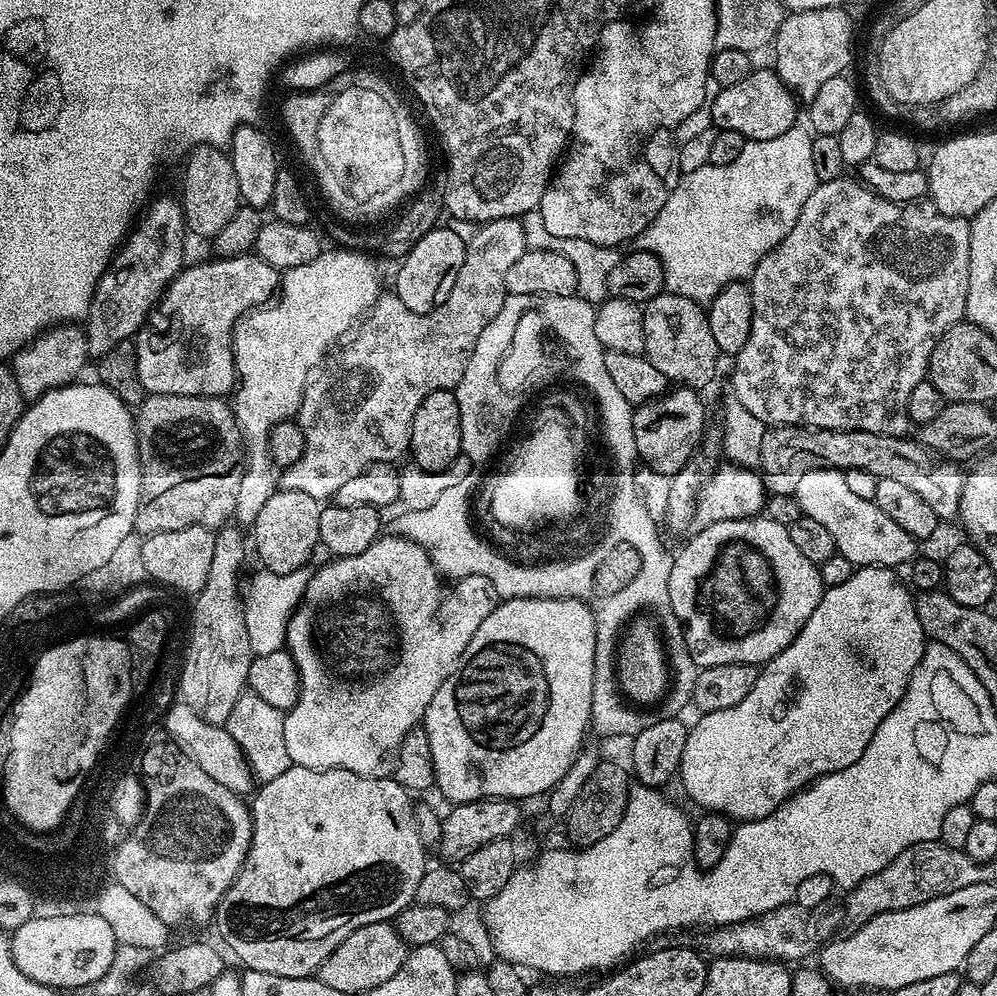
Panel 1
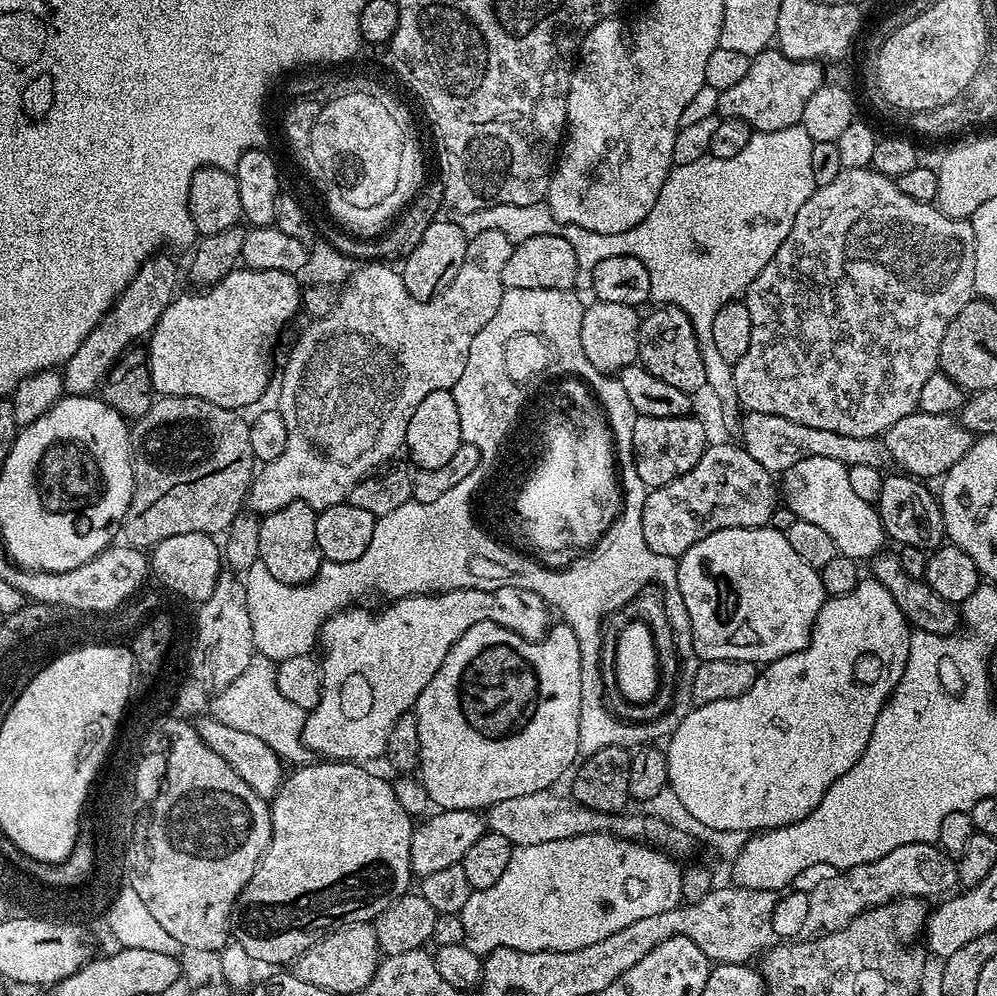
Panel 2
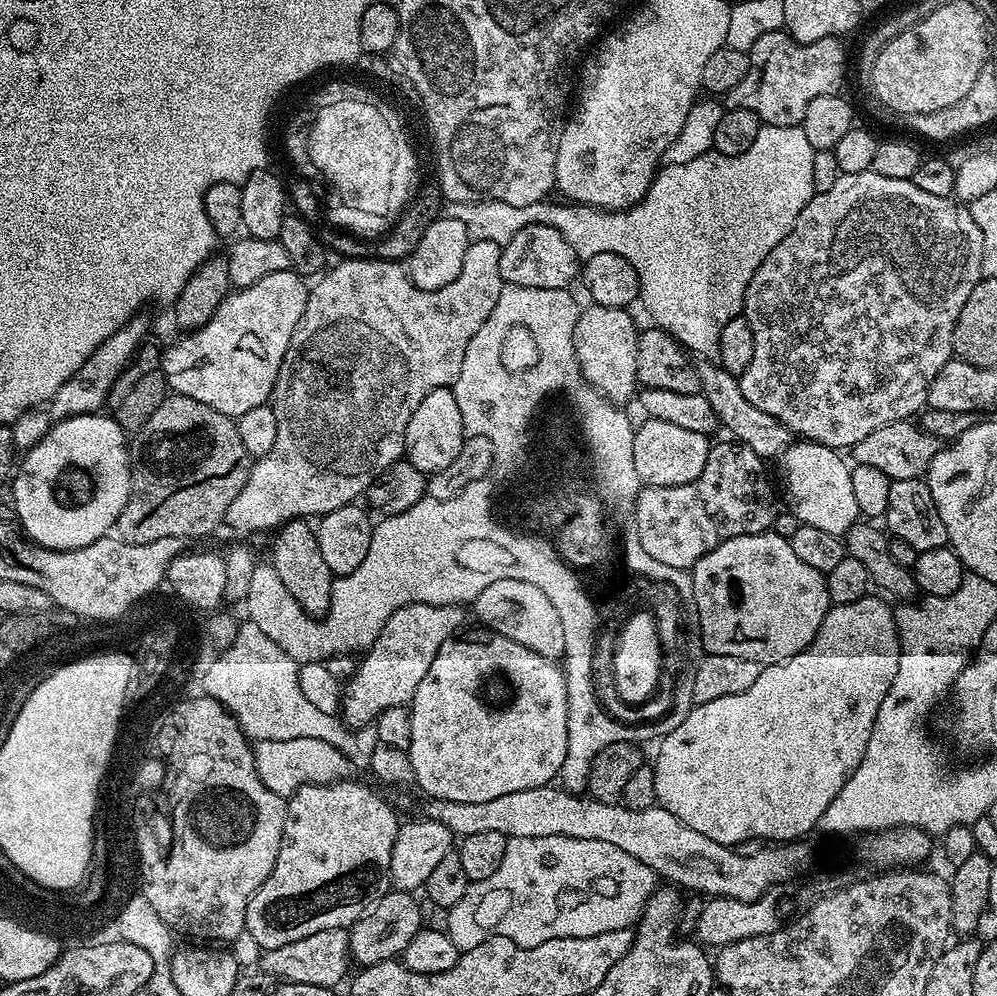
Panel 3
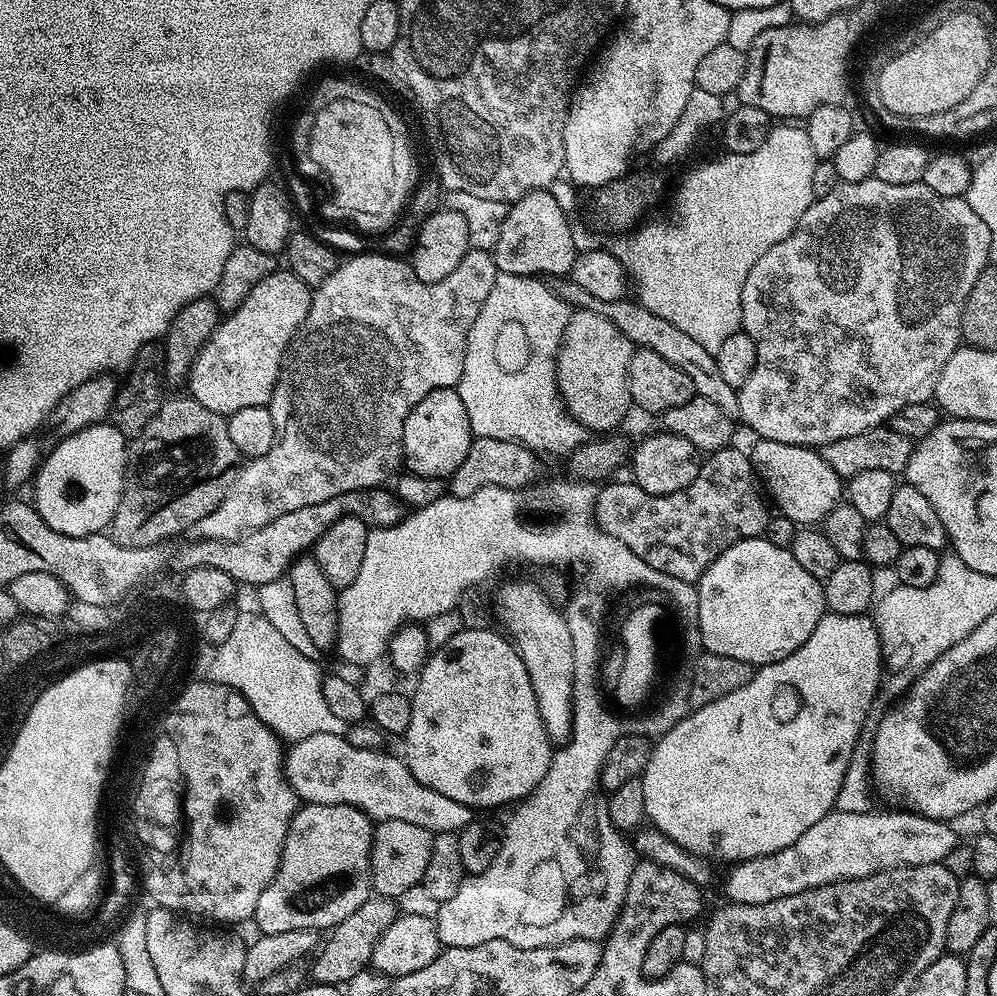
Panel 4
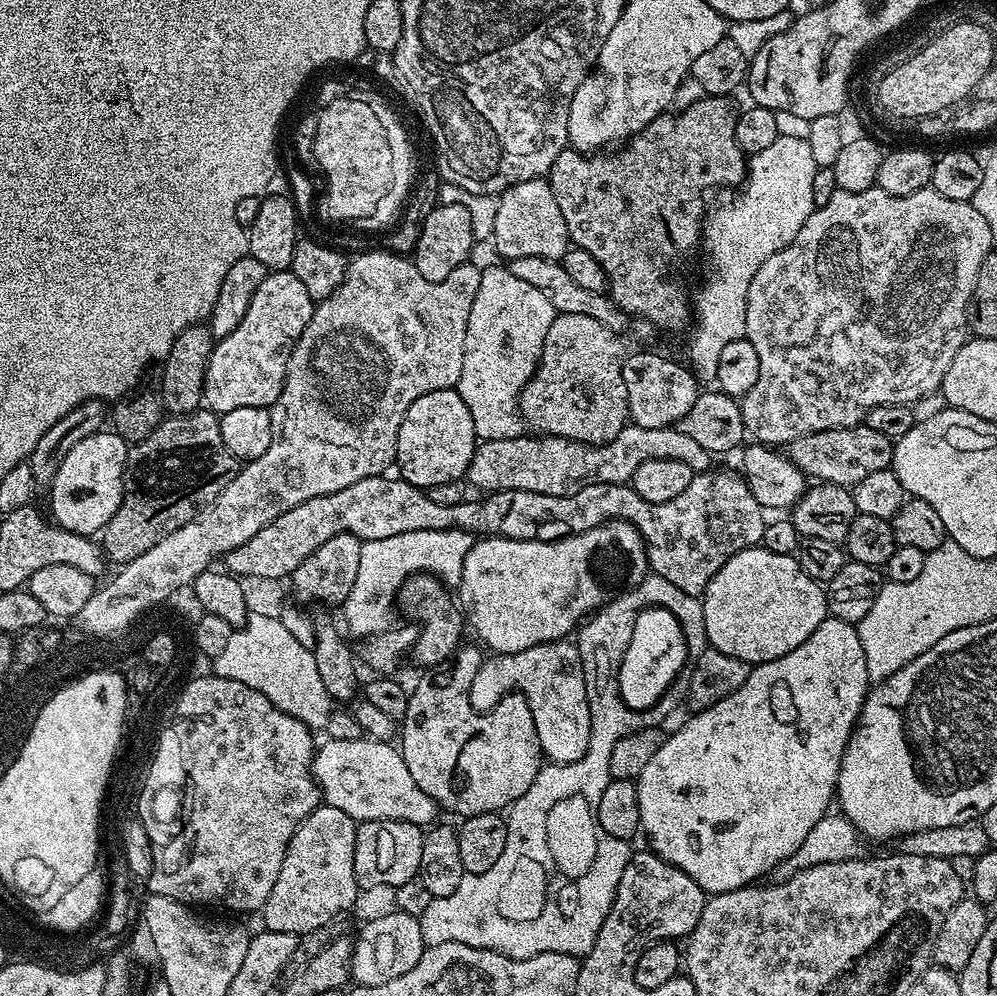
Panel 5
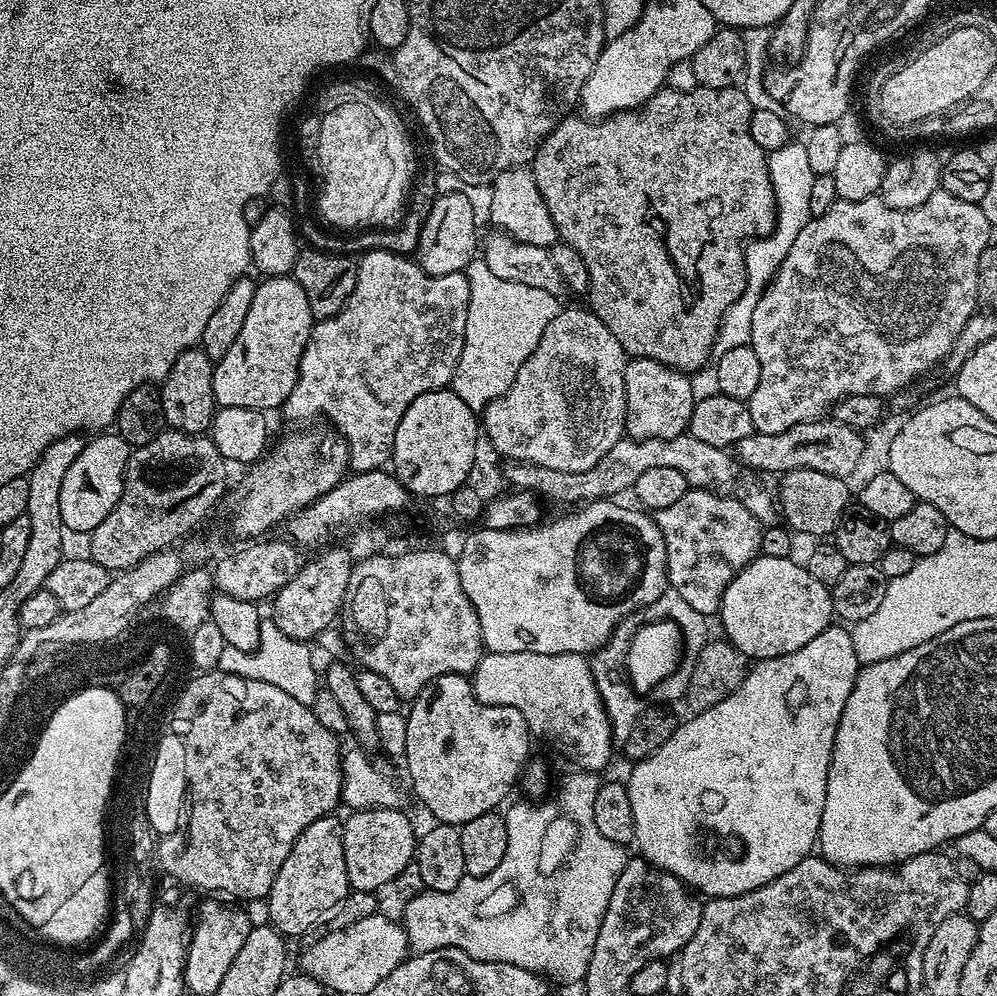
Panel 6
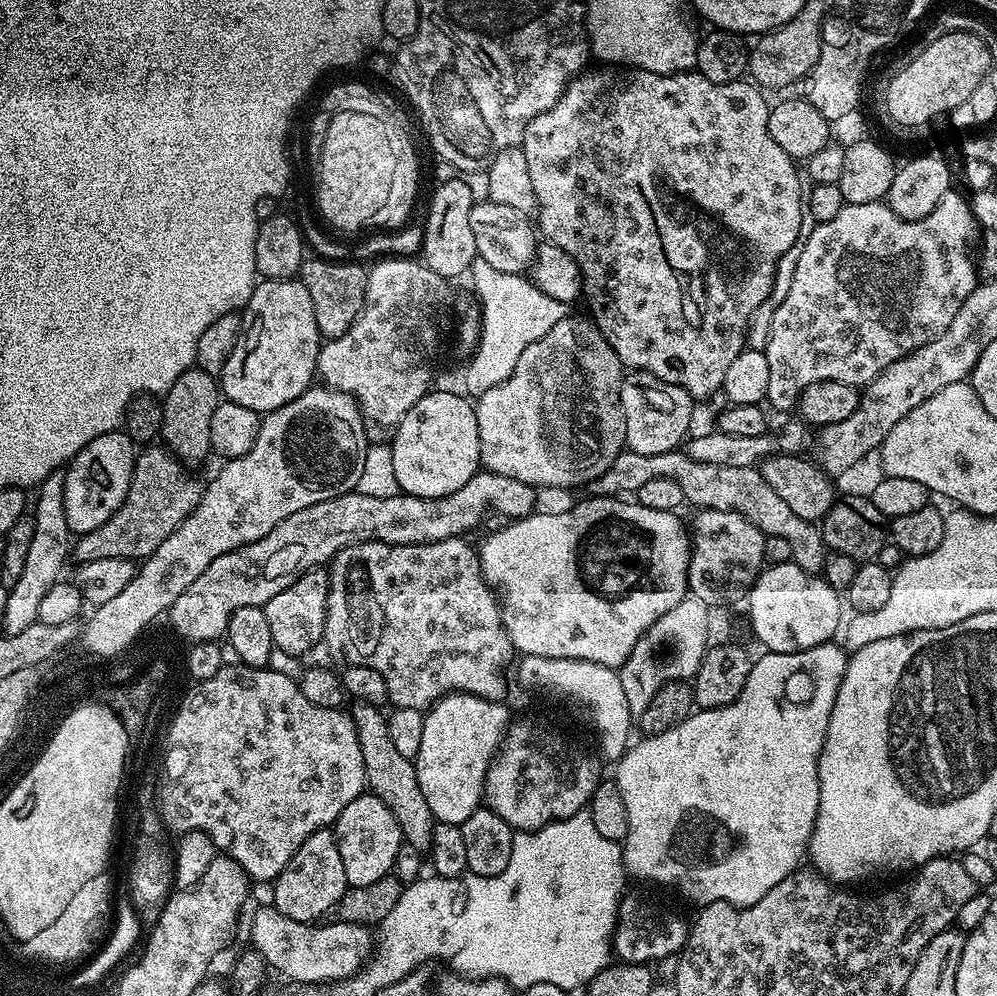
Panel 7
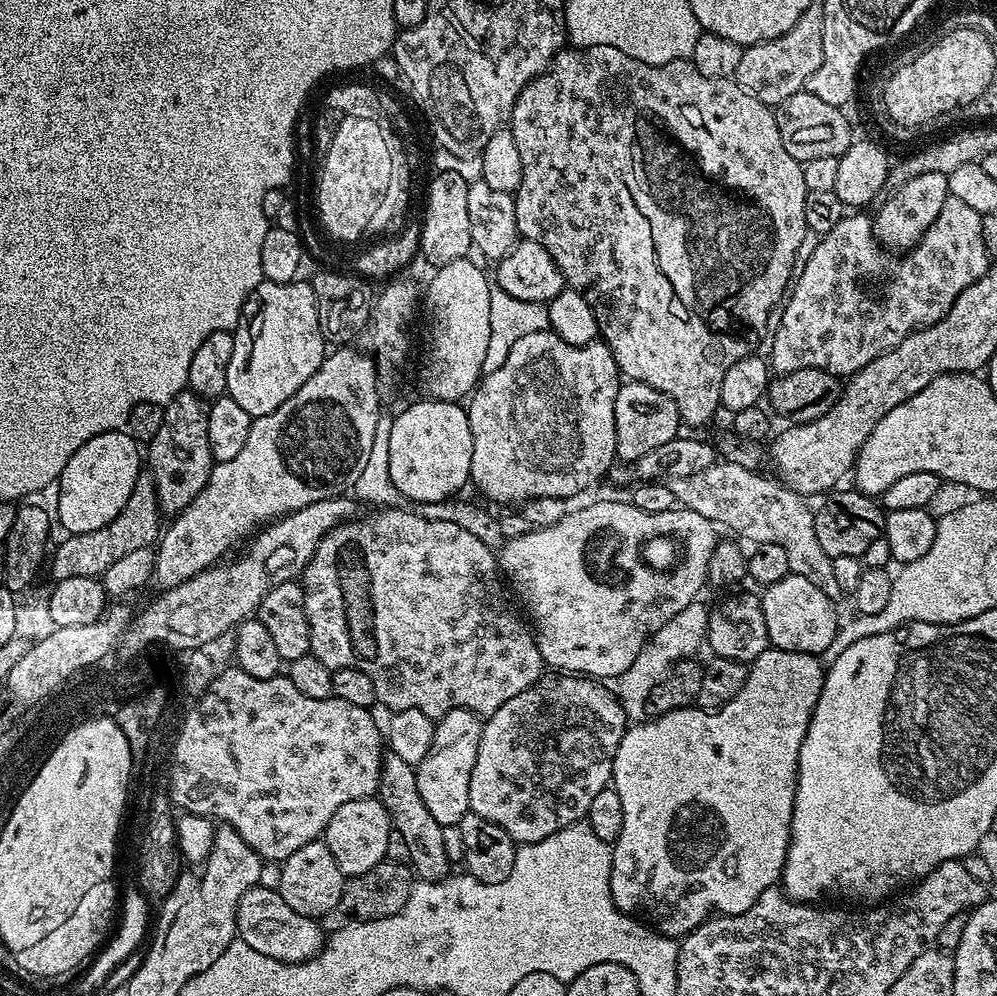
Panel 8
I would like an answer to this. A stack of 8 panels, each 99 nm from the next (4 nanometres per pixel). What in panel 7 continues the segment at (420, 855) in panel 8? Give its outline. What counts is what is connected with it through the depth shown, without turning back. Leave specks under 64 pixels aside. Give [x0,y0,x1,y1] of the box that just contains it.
[350,700,437,854]

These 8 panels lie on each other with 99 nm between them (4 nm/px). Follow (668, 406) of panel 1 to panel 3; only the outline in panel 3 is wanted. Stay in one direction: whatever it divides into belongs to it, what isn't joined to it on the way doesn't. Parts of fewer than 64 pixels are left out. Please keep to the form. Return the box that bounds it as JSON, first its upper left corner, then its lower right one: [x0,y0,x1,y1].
[634,418,712,488]

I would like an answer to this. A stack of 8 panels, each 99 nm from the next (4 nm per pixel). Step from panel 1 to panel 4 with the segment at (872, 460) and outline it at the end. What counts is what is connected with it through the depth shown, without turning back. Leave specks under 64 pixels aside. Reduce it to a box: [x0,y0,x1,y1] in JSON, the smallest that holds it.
[554,278,739,417]

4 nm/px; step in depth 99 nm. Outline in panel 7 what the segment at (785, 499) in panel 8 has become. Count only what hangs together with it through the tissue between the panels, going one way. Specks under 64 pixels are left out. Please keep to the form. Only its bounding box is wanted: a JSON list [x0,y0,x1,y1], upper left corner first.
[591,450,826,574]

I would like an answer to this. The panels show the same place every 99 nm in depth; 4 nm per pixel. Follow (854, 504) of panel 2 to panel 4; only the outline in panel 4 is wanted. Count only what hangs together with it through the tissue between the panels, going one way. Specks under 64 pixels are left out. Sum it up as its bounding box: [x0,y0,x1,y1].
[750,439,842,526]

